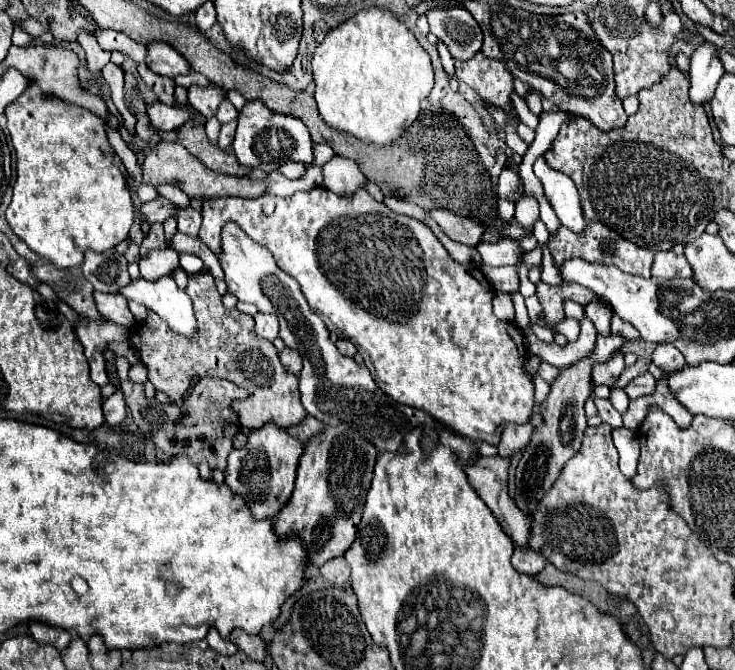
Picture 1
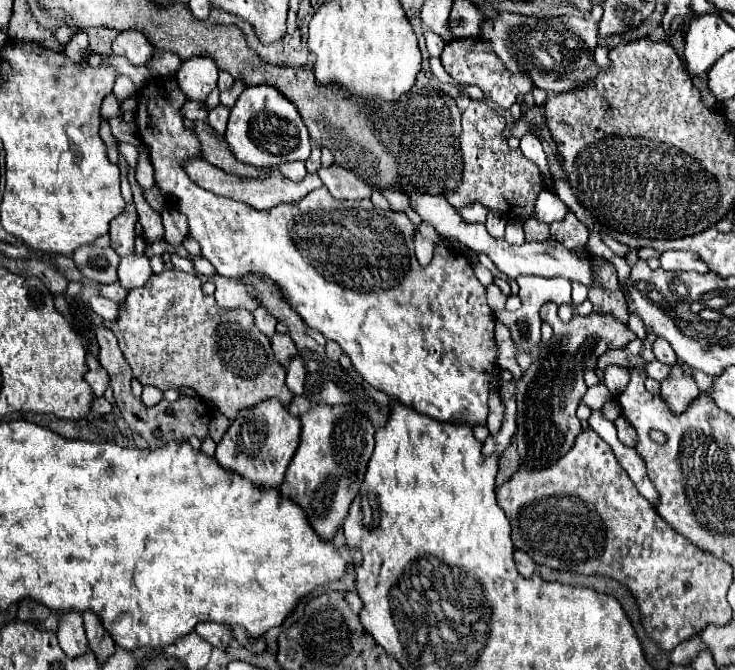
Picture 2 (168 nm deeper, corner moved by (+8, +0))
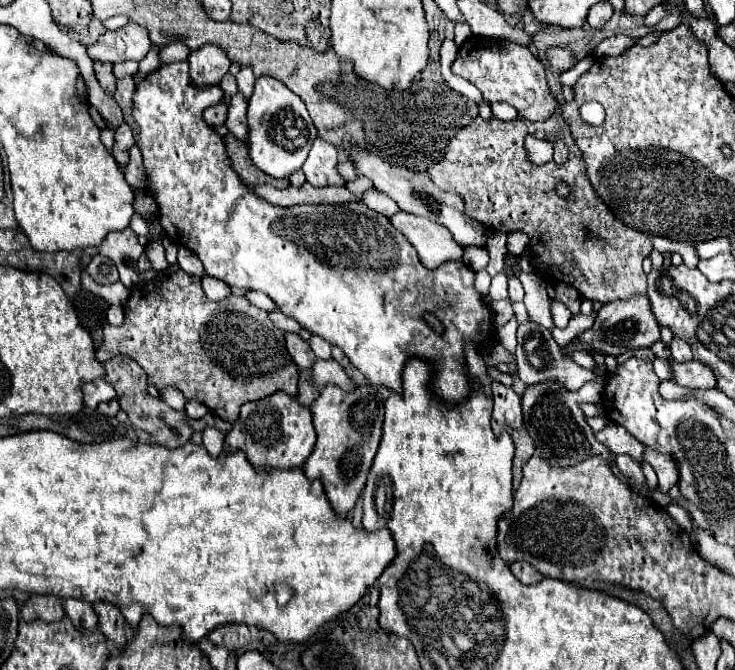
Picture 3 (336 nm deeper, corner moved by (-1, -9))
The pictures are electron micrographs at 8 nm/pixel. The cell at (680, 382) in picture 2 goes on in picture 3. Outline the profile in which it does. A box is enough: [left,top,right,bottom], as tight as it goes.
[671,360,717,390]

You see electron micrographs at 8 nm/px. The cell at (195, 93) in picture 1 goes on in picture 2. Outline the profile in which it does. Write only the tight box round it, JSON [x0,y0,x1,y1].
[176,57,218,101]

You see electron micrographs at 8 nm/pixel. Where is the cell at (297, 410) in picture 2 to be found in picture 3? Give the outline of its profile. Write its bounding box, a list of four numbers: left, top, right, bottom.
[297,370,319,408]

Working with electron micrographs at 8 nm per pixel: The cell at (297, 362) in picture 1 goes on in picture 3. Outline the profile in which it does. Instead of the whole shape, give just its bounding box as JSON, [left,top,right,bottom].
[285,334,315,370]

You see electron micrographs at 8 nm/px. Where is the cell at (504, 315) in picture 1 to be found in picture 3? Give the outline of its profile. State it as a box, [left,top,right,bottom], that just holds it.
[489,272,509,300]

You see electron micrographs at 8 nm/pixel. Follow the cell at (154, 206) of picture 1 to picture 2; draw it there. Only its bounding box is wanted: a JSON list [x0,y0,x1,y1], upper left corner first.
[110,205,138,257]

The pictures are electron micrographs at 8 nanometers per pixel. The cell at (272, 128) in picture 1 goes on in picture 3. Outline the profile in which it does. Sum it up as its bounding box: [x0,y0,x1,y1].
[247,78,317,178]

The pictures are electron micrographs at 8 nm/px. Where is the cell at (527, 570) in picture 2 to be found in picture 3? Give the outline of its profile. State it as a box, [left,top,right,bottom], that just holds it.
[511,562,543,584]

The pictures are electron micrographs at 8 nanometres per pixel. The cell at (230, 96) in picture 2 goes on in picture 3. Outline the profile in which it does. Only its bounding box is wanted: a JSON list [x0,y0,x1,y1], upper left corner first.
[237,68,255,96]

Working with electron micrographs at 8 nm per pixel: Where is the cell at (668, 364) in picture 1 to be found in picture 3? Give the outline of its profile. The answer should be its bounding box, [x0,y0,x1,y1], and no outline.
[669,338,693,362]

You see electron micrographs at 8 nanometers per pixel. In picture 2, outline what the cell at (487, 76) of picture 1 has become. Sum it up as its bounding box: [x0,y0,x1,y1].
[440,37,534,109]

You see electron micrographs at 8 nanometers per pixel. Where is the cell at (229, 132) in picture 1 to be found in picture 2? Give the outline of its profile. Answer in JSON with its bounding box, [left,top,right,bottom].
[206,105,230,135]

